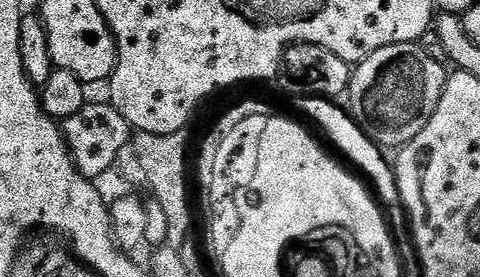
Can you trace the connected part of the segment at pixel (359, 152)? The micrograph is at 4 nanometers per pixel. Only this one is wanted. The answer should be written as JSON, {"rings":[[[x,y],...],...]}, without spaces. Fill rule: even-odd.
{"rings":[[[308,94],[301,100],[304,100],[300,104],[301,110],[336,143],[338,151],[345,152],[372,179],[373,185],[371,184],[371,187],[374,189],[379,203],[386,209],[386,219],[391,231],[394,233],[395,239],[397,241],[404,239],[407,241],[410,232],[406,227],[406,213],[404,204],[400,201],[400,188],[396,184],[396,174],[393,165],[389,161],[388,164],[384,161],[383,154],[379,152],[381,149],[378,147],[377,141],[373,140],[343,107],[340,109],[336,102],[333,102],[331,99]]]}

